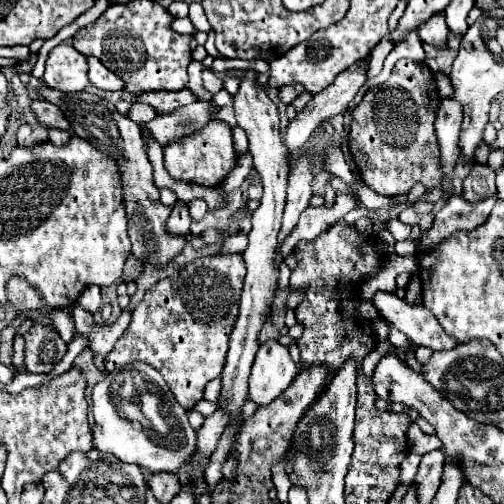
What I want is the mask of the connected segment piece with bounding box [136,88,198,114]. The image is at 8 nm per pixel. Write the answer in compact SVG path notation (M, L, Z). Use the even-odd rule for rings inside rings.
M184 88L184 90L178 90L178 92L148 92L148 94L140 94L136 100L150 104L158 114L168 114L168 112L180 108L180 106L196 102L198 98L192 90Z

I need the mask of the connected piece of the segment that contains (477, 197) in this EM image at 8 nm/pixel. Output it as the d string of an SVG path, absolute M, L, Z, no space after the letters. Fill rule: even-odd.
M474 162L468 178L464 180L464 188L462 188L460 196L470 204L476 204L476 202L492 196L496 192L494 178L496 178L496 174L488 164Z

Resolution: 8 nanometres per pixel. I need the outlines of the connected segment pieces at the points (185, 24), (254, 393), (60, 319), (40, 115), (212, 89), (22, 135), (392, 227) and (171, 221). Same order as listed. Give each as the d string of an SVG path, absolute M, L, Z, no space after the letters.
M174 18L172 20L172 28L176 30L176 32L180 32L180 34L196 34L198 30L194 28L194 24L190 22L190 18Z
M268 340L260 344L254 366L250 372L250 392L248 400L266 406L288 388L292 378L298 374L298 364L290 358L288 346L278 340Z
M56 308L56 310L52 312L52 322L54 322L56 330L60 332L60 336L64 338L64 342L70 342L72 334L74 334L74 322L72 322L72 318L68 316L68 312Z
M34 100L30 108L32 108L32 112L36 114L36 118L38 118L42 124L46 124L48 128L60 128L60 130L68 130L68 128L70 128L70 124L68 124L68 120L64 118L62 110L60 110L58 106L46 102L46 100Z
M204 70L202 82L204 82L204 88L206 88L210 94L216 94L218 90L222 90L222 80L220 80L212 70Z
M22 124L18 128L18 146L22 148L32 148L34 144L46 142L48 140L48 128L40 124Z
M390 220L388 222L388 230L394 234L396 240L408 240L412 234L412 226L410 224L402 224L400 220Z
M176 200L176 204L172 206L172 218L168 218L168 230L172 230L172 234L188 234L190 222L192 218L186 202Z

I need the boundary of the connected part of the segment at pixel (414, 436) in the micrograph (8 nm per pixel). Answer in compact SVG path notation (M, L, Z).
M416 422L410 424L408 430L408 442L410 442L410 452L414 454L428 454L434 448L440 448L440 440L434 434L424 434Z

